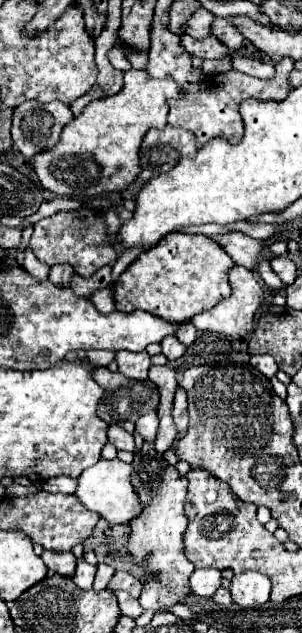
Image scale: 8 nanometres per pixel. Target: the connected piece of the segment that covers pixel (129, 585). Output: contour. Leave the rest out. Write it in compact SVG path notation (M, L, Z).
M116 571L114 577L108 583L108 589L112 589L112 591L124 589L124 591L132 593L132 597L138 597L140 591L142 591L142 583L136 577L132 577L132 575L124 573L124 571Z

